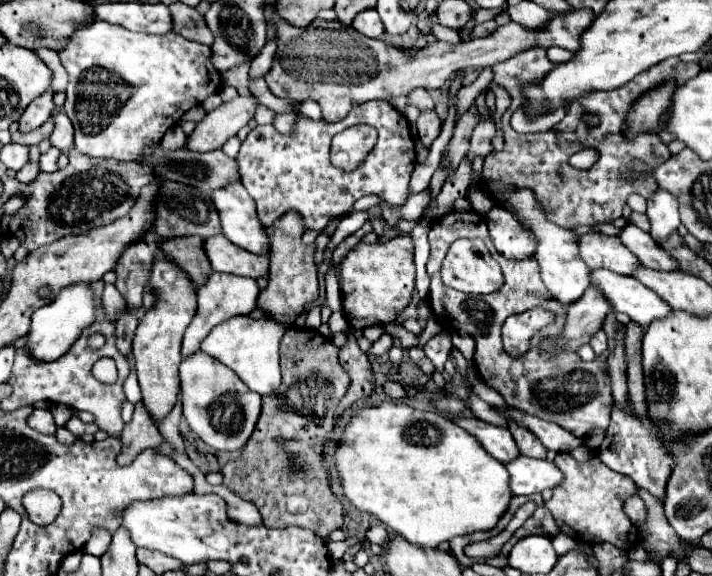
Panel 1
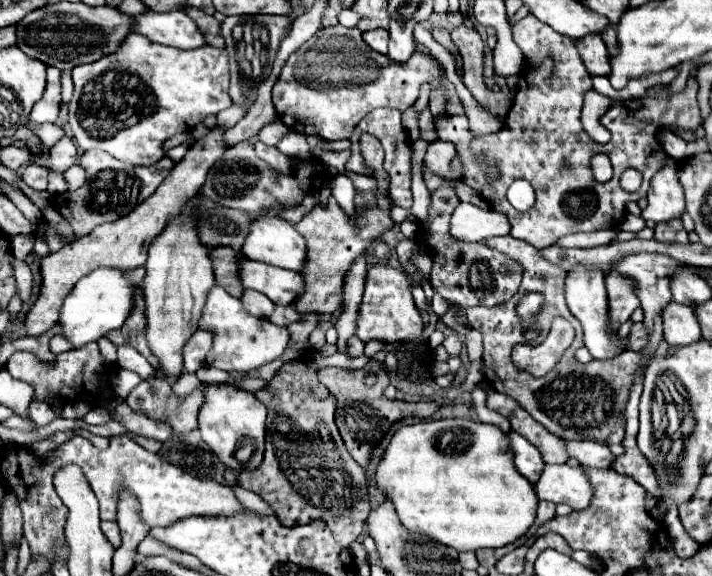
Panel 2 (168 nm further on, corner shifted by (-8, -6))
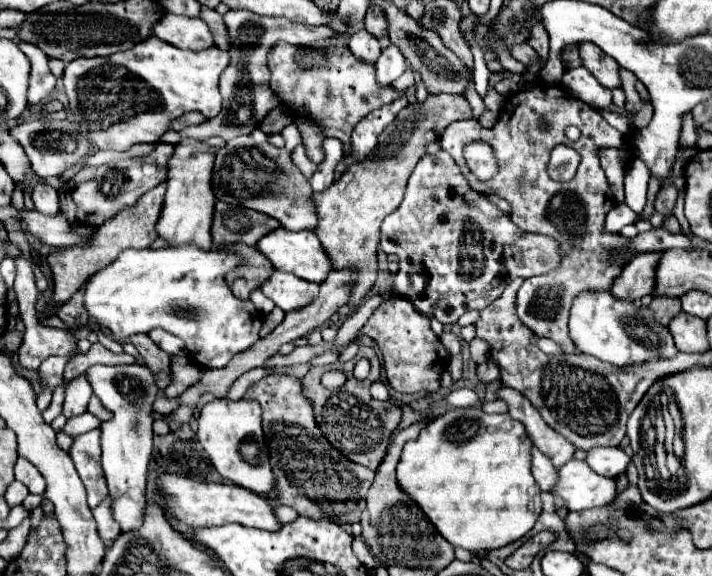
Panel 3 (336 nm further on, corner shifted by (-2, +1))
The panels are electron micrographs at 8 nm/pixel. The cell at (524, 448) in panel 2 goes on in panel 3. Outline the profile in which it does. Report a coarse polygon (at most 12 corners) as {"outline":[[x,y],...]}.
{"outline":[[532,448],[532,474],[542,492],[552,492],[558,470]]}

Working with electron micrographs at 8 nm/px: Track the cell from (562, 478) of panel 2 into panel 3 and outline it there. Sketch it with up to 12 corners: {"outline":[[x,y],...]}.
{"outline":[[584,460],[558,470],[552,494],[570,510],[610,504],[616,480]]}

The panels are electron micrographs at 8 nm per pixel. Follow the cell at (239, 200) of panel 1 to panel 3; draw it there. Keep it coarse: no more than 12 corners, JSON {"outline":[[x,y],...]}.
{"outline":[[278,228],[256,248],[274,268],[322,284],[334,268],[314,232]]}

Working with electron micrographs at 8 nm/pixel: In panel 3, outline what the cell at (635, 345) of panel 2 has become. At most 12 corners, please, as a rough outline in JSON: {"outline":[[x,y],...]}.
{"outline":[[654,298],[650,308],[660,324],[682,312],[680,298]]}

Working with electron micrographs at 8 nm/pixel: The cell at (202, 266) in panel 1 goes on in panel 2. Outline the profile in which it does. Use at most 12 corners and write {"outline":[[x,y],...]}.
{"outline":[[210,249],[214,279],[232,297],[242,295],[240,253]]}

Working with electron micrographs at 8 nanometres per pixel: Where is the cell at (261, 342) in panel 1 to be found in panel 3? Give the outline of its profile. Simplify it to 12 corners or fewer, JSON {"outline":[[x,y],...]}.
{"outline":[[218,248],[124,250],[86,282],[116,342],[164,328],[202,368],[260,336]]}

